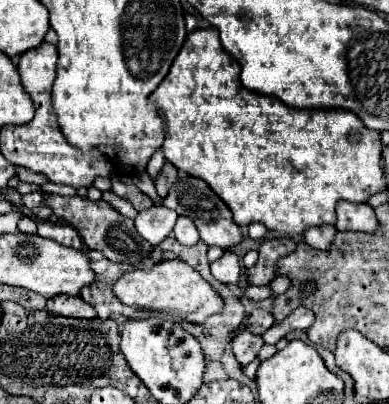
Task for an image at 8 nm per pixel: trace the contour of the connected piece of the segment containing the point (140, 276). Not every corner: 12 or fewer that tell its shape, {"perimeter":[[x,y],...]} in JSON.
{"perimeter":[[182,260],[134,268],[112,290],[126,306],[202,324],[222,310]]}

